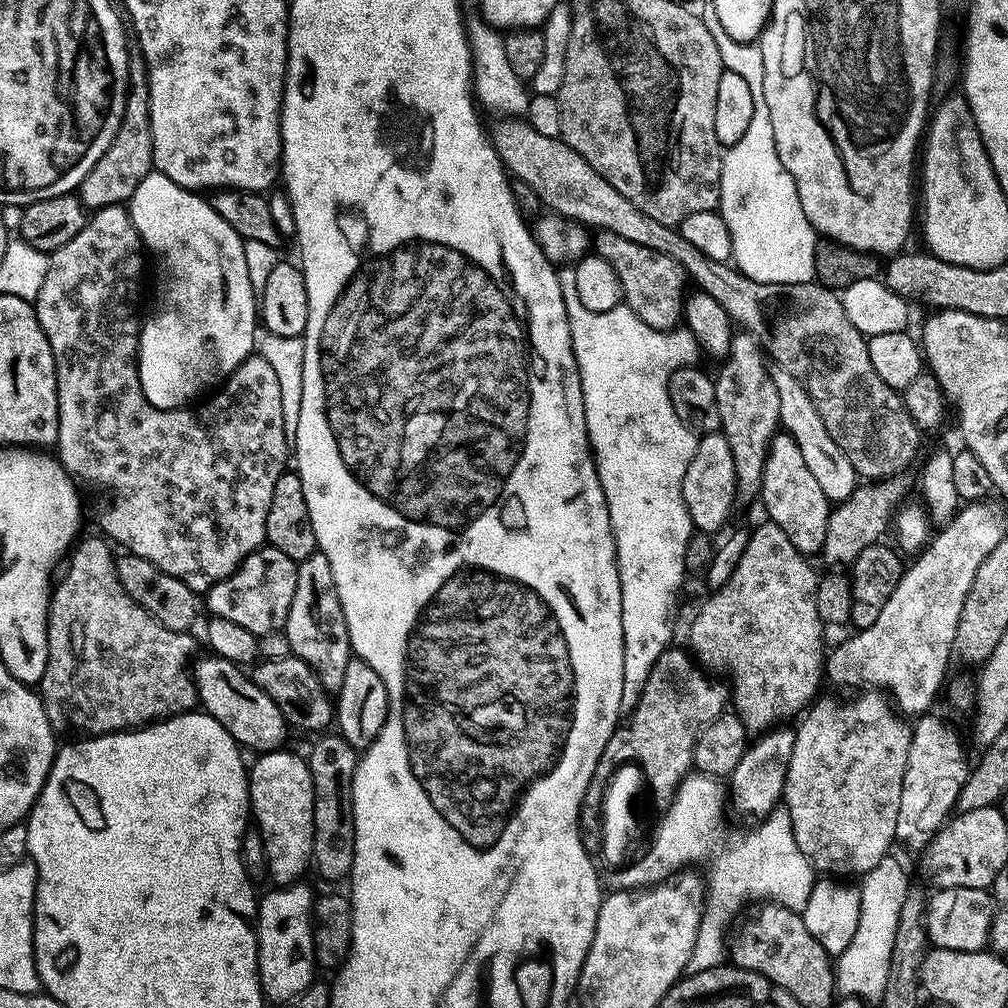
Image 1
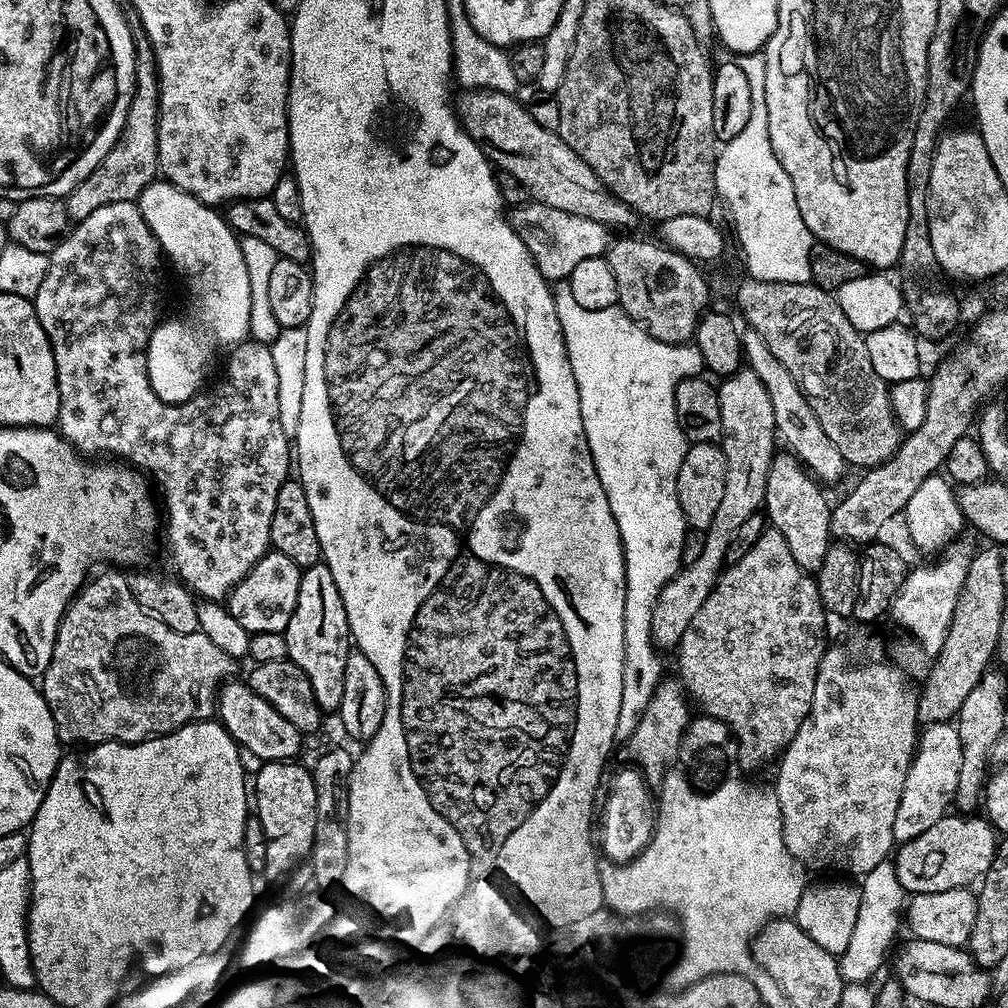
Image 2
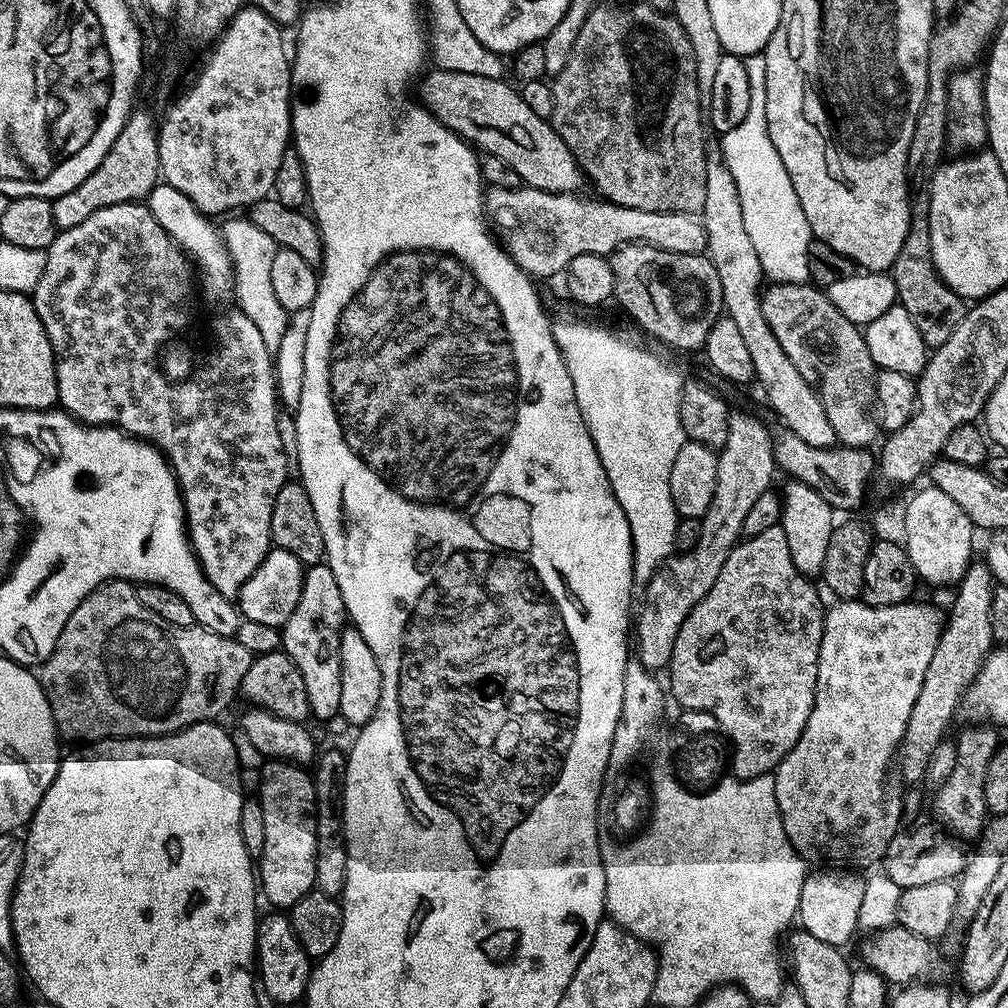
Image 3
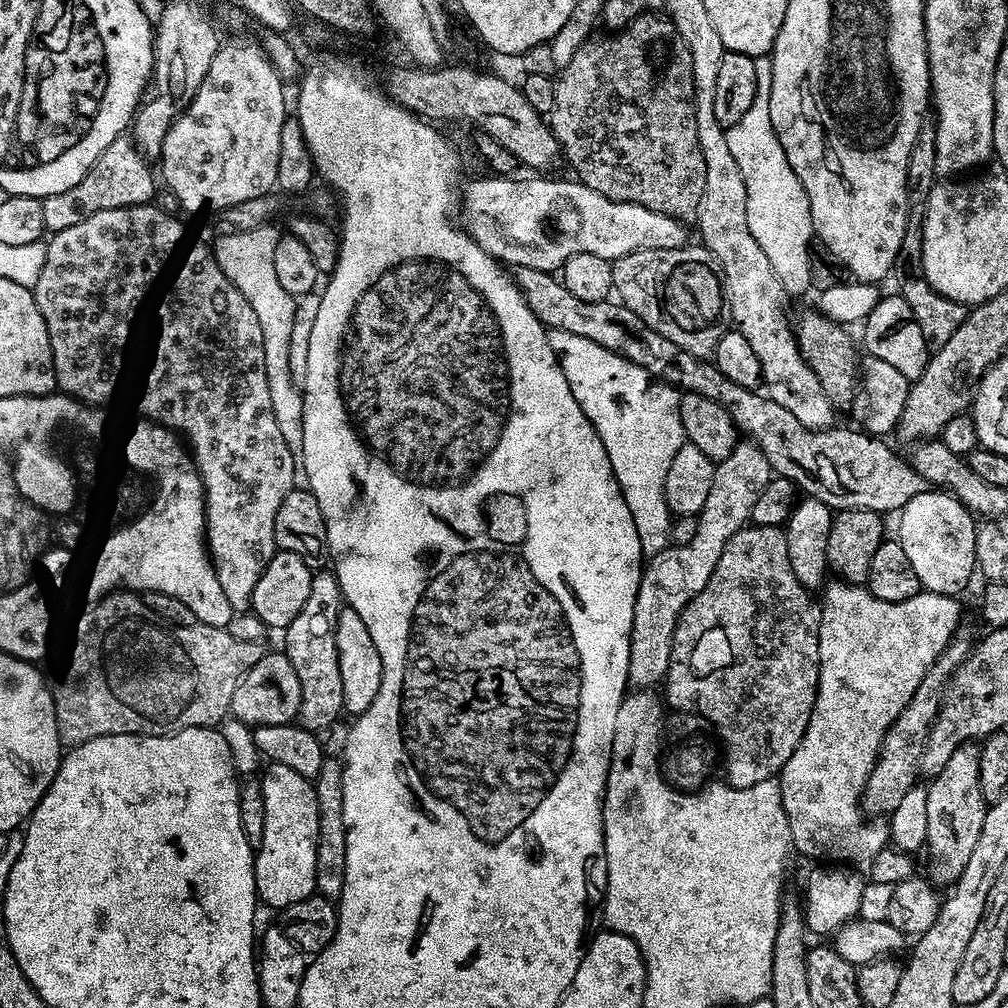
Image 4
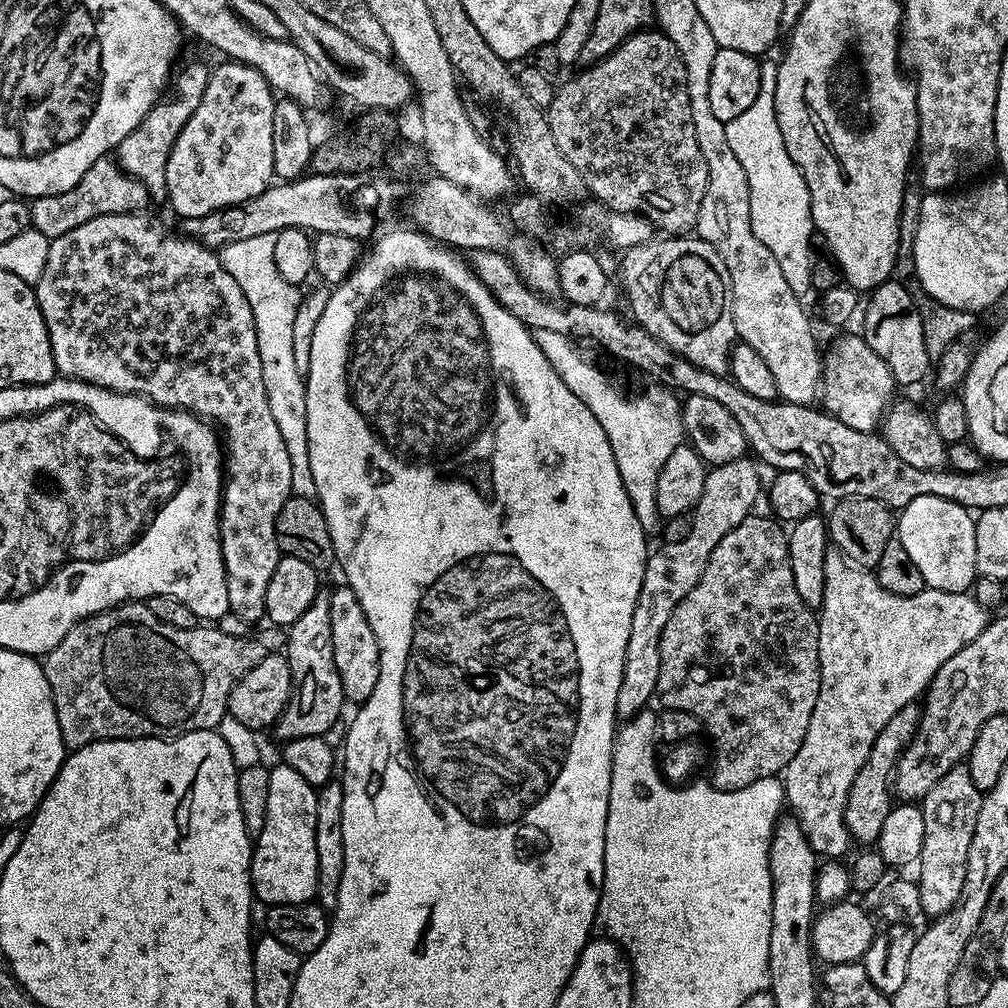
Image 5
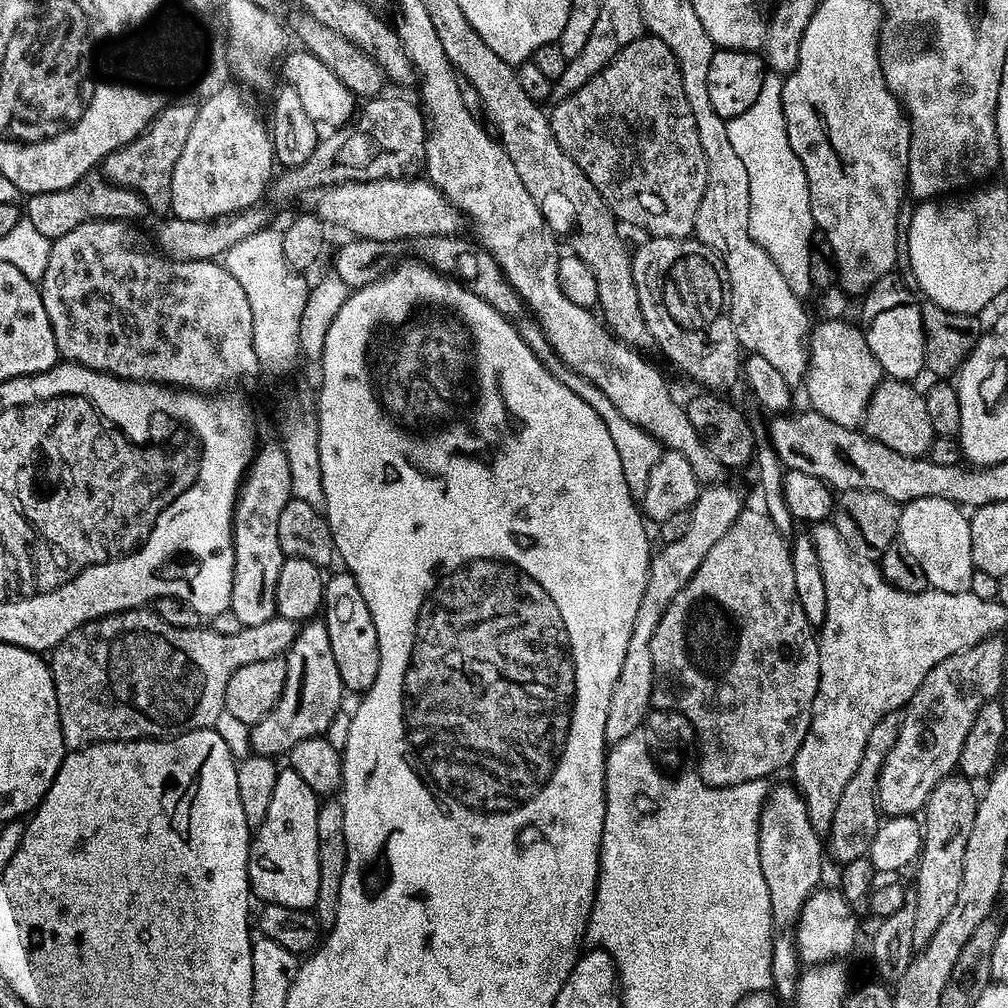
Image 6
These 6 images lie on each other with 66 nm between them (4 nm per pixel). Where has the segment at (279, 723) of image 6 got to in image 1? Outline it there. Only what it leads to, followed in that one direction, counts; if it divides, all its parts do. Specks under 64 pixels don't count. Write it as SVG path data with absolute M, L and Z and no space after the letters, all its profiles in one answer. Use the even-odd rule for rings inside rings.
M317 550L310 554L310 558L299 561L294 602L290 602L290 614L282 631L289 638L291 655L306 662L306 666L318 674L318 682L322 682L329 694L339 693L342 682L346 679L346 666L354 659L354 653L338 590L334 586L334 574L330 570L330 562L326 562L326 554Z

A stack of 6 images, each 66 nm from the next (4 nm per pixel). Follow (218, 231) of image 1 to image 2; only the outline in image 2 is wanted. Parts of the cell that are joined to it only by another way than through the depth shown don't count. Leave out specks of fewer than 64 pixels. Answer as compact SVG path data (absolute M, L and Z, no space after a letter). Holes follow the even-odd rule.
M157 178L150 186L146 186L138 203L142 218L146 218L146 226L150 226L154 238L160 243L161 253L169 261L172 259L176 263L176 268L184 275L184 280L188 283L188 292L192 295L188 300L188 309L181 316L172 316L169 320L164 318L157 323L148 343L148 377L154 394L158 394L158 398L162 398L162 402L167 404L181 404L205 387L204 375L207 374L208 367L215 362L216 352L223 353L231 349L242 338L241 321L240 324L236 321L238 244L225 217L216 216L215 207L204 204L190 193L176 188L163 179Z

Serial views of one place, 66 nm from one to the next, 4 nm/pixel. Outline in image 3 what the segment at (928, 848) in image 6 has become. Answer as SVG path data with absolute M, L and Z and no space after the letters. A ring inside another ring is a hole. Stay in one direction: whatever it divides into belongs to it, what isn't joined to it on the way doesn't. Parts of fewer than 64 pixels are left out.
M968 726L960 737L954 740L957 758L954 768L948 777L938 784L936 792L935 819L951 835L961 841L975 841L986 827L990 813L986 806L986 769L990 766L990 758L996 753L998 739L997 729L992 726Z

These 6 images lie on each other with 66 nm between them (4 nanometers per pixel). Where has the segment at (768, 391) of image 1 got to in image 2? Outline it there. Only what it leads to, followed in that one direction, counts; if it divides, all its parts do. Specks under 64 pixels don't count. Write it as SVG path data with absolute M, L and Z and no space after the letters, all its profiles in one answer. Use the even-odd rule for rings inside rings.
M741 367L739 372L719 381L718 402L722 406L726 492L722 494L722 502L714 514L714 522L705 531L706 546L702 546L702 554L697 561L684 564L673 580L668 580L666 586L662 586L658 594L658 602L654 606L652 639L660 650L679 649L682 634L686 634L686 626L690 626L694 614L702 610L702 602L706 602L720 578L728 559L728 547L738 526L742 526L746 518L761 511L766 494L766 478L772 465L772 457L778 448L774 406L770 406L770 394L762 378L758 378L758 374L754 374L751 368Z

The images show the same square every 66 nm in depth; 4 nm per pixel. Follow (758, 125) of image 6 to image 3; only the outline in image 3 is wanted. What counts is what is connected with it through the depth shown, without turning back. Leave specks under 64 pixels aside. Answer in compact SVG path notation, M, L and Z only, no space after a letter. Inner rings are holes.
M757 54L743 57L743 62L750 78L750 110L746 110L746 118L742 118L734 130L719 137L718 147L724 156L724 165L734 178L734 186L738 188L742 222L746 224L746 234L750 236L754 254L758 254L765 277L777 284L803 284L808 280L808 247L814 237L806 222L806 214L802 214L802 202L798 202L798 194L794 194L794 182L790 182L790 174L786 174L786 166L782 166L782 158L778 158L774 142L770 142L766 126L766 58Z

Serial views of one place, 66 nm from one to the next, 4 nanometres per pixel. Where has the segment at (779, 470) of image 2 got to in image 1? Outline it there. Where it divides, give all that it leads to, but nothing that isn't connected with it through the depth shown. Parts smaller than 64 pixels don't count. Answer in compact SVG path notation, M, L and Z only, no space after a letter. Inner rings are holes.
M783 430L777 431L768 447L758 500L764 503L764 512L768 515L765 517L794 542L794 550L809 558L820 553L826 542L826 522L832 513L830 501L826 494L822 494L814 473L806 466L798 442Z

